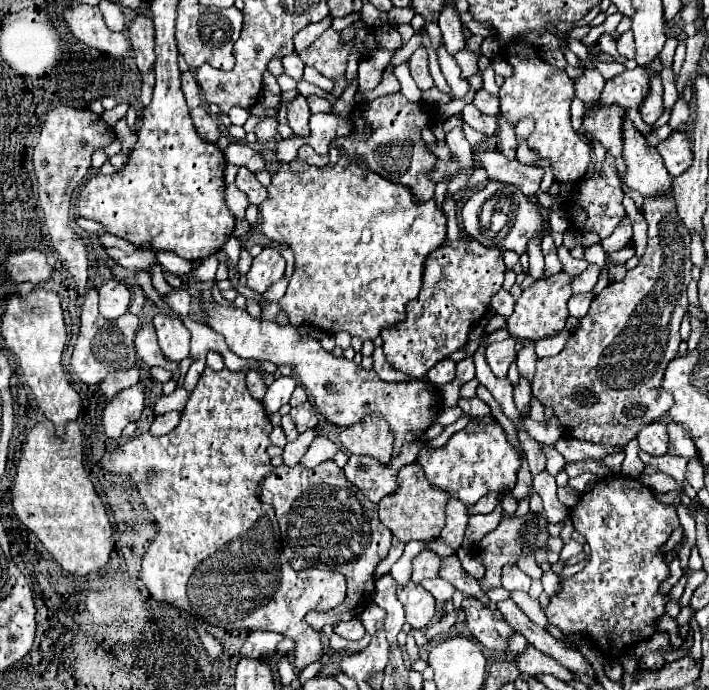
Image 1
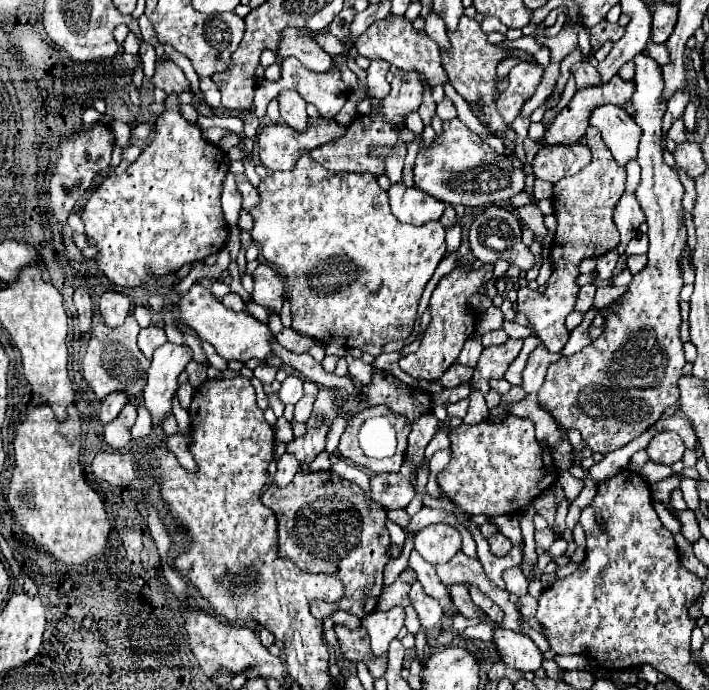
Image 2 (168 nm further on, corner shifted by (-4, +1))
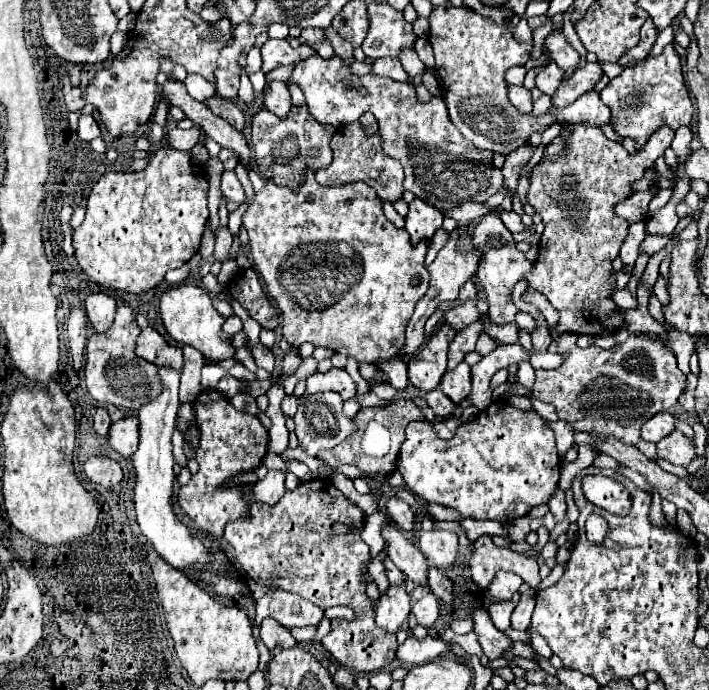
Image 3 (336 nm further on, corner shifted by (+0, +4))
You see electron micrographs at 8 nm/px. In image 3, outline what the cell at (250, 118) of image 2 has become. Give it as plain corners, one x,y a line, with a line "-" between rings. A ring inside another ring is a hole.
213,96
209,100
205,100
205,104
221,118
225,118
229,124
233,124
237,130
243,130
245,126
245,116
243,116
243,110
231,102
231,100
223,100
219,96

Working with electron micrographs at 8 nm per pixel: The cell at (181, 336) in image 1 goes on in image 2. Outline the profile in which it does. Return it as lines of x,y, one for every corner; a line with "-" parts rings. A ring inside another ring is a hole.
165,343
153,353
151,367
147,371
147,387
143,391
145,407
151,413
151,425
161,425
171,415
171,403
179,389
179,373
191,361
191,349
187,345

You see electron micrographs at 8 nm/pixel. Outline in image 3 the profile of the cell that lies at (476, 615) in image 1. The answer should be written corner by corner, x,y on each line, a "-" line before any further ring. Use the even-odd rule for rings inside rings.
431,568
429,570
429,588
431,592
441,598
445,604
451,604
453,602
453,582
439,570
439,568

